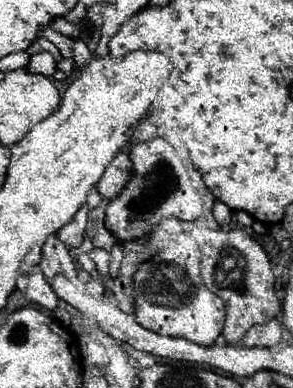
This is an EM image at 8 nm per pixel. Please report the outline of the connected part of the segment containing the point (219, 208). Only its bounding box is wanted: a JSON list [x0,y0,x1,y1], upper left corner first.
[213,202,231,226]

